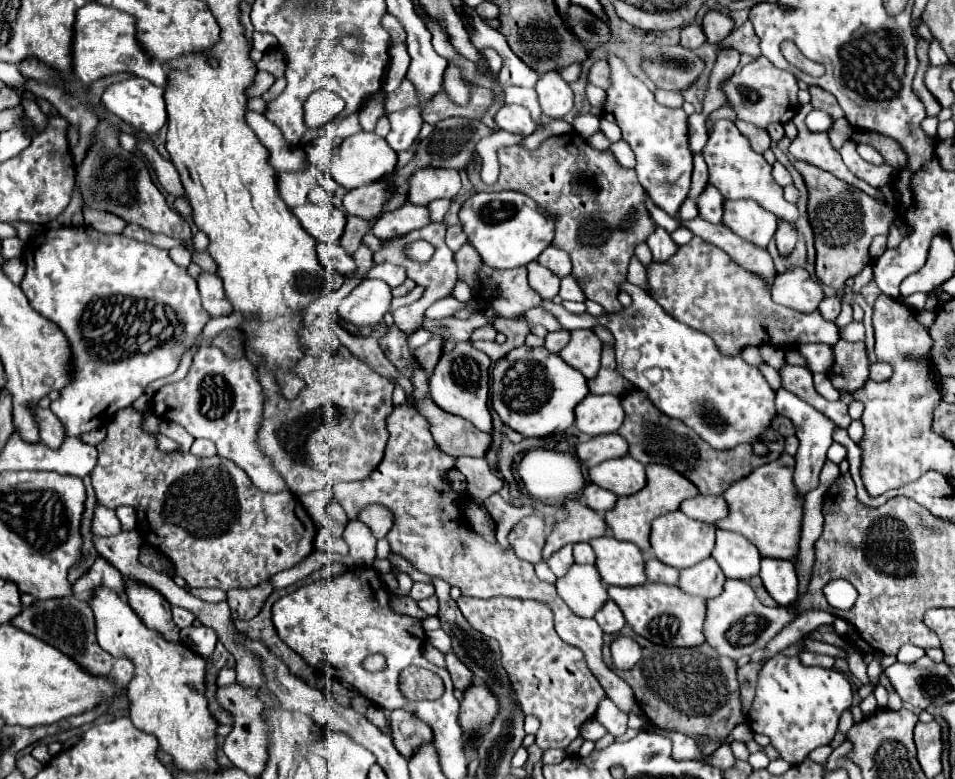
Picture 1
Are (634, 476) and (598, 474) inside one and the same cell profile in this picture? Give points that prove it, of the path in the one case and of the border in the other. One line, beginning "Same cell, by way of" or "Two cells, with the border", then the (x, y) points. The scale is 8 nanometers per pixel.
Same cell, by way of (628, 479)

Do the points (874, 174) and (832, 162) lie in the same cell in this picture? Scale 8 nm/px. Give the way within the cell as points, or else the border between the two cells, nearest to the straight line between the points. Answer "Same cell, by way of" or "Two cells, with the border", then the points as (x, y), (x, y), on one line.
Two cells, with the border (839, 150), (845, 165), (859, 179), (877, 188)

